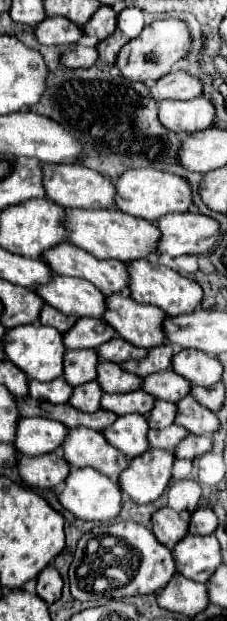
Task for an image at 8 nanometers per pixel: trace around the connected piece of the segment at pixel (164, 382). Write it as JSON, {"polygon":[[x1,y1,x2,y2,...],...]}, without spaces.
{"polygon":[[171,369,147,375,143,379,145,393,153,395,155,399,163,399,163,401,171,401,171,403,177,403,179,399,183,399,183,395,189,395,189,389,191,389,191,385,187,383,187,379,175,375]]}

